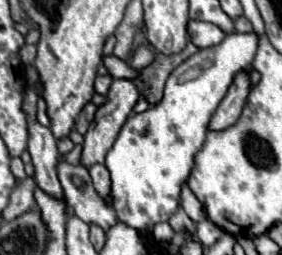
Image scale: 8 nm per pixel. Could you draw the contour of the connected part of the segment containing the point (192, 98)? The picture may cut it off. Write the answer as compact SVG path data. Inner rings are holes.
M255 32L227 34L221 44L199 50L171 72L163 100L157 106L127 118L105 160L111 172L111 196L119 220L147 234L153 224L165 222L177 210L181 184L189 178L193 156L205 140L209 118L225 98L235 76L251 66L257 48L259 36Z

